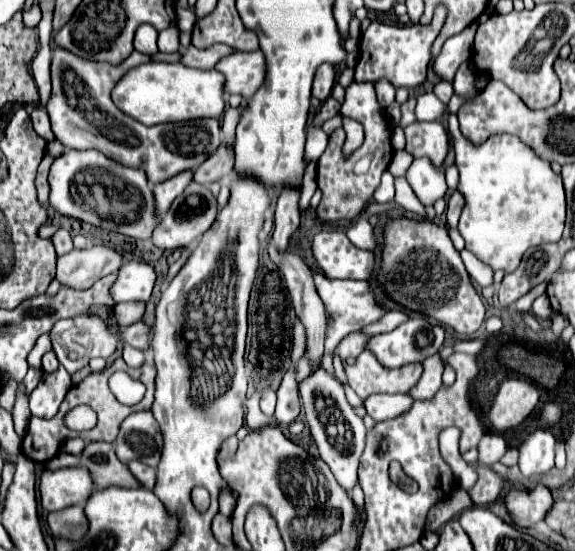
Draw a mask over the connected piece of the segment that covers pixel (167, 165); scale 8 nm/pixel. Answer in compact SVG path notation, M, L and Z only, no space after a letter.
M54 47L52 51L52 95L46 103L46 111L52 121L56 139L66 149L98 149L110 159L126 167L140 167L148 173L152 185L170 179L172 175L196 169L206 157L222 143L218 119L196 119L184 123L168 123L156 127L144 127L136 119L124 115L110 99L112 87L136 65L148 63L152 57L134 51L122 65L112 67L108 63L84 61L68 51Z

